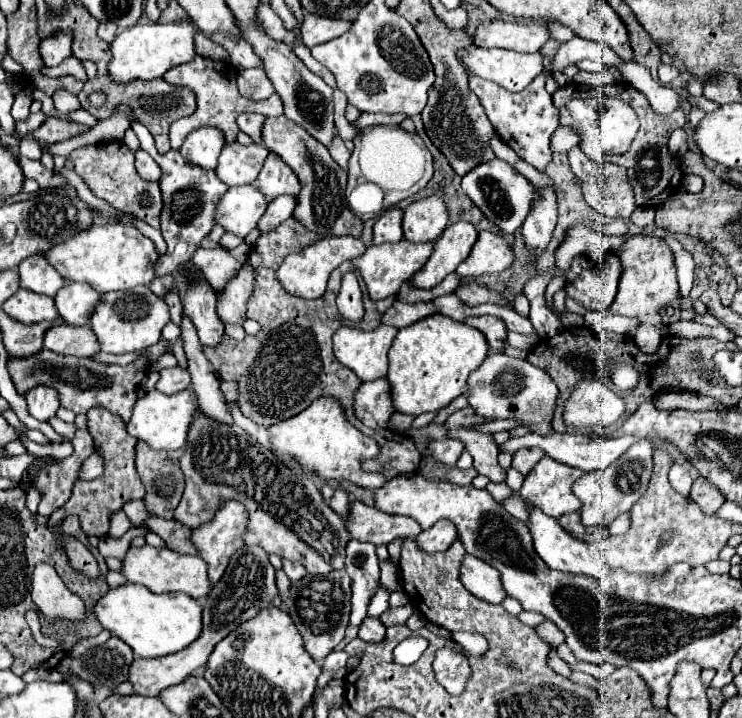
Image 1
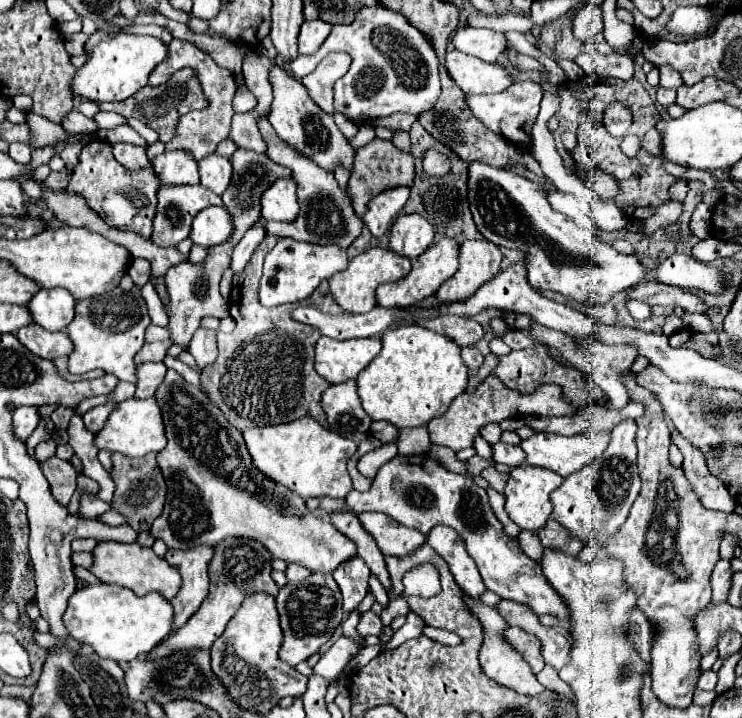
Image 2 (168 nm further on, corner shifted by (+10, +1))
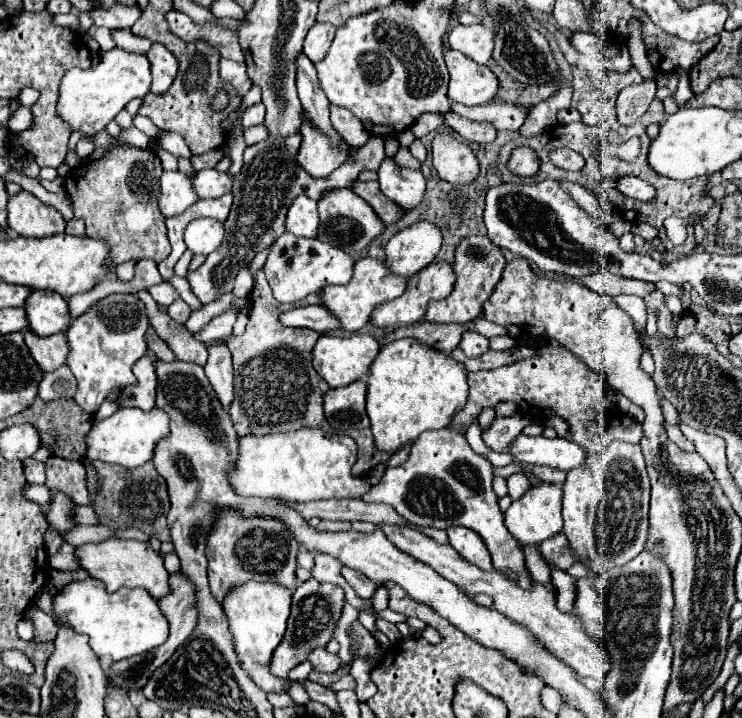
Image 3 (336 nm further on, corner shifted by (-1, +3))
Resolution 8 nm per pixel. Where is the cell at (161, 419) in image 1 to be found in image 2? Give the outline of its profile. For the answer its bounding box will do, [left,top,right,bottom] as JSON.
[93,397,167,457]

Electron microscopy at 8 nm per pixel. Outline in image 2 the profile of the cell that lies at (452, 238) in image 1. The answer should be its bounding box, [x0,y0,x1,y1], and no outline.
[377,237,459,309]

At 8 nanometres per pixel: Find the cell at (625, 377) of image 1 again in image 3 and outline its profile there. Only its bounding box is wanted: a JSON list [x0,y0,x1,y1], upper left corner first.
[562,441,650,573]

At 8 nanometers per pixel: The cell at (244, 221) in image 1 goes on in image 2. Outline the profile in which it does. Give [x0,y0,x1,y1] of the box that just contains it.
[189,207,233,247]

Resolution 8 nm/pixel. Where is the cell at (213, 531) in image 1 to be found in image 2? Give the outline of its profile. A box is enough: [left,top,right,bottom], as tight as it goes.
[165,547,213,635]

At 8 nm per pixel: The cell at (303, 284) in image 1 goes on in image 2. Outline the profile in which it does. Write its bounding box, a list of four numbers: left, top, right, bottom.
[261,239,347,307]

